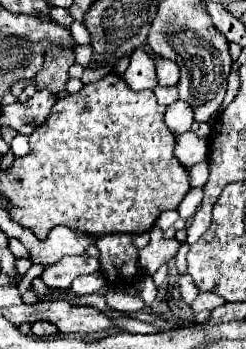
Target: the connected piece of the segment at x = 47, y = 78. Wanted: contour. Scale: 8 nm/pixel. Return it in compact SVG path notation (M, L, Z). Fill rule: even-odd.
M49 46L43 70L39 70L39 74L33 78L33 84L37 86L37 90L49 90L55 96L63 94L69 80L67 70L71 64L75 64L75 54L71 48Z

